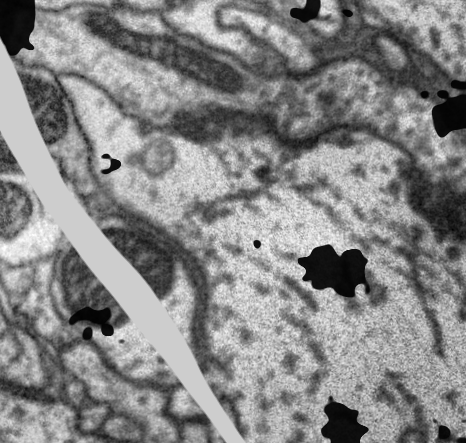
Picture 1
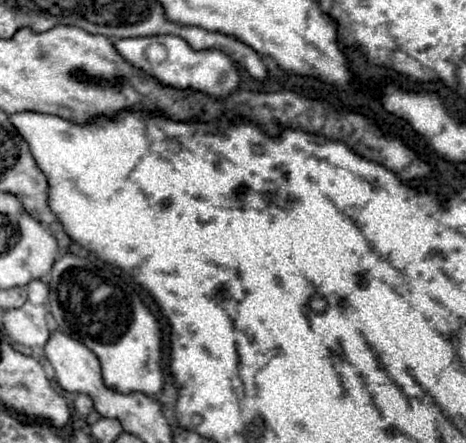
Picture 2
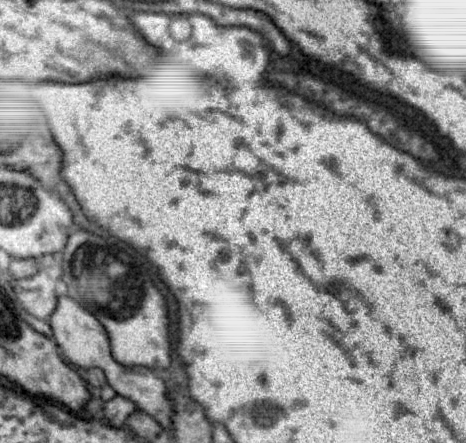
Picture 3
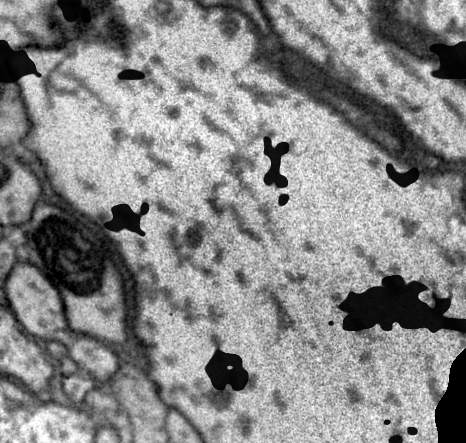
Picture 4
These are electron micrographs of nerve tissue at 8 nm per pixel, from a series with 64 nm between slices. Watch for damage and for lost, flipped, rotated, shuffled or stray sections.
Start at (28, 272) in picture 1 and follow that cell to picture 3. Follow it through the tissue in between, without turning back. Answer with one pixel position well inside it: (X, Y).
(22, 268)

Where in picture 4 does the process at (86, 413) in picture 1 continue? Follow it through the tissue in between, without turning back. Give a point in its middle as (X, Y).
(77, 386)

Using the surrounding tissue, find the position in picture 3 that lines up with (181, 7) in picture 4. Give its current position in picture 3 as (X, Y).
(198, 26)

